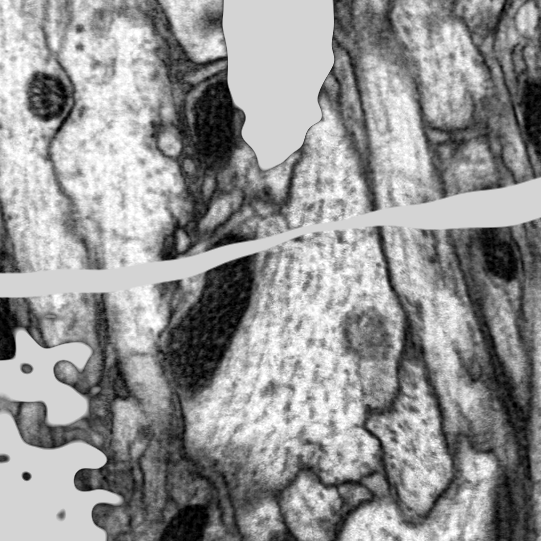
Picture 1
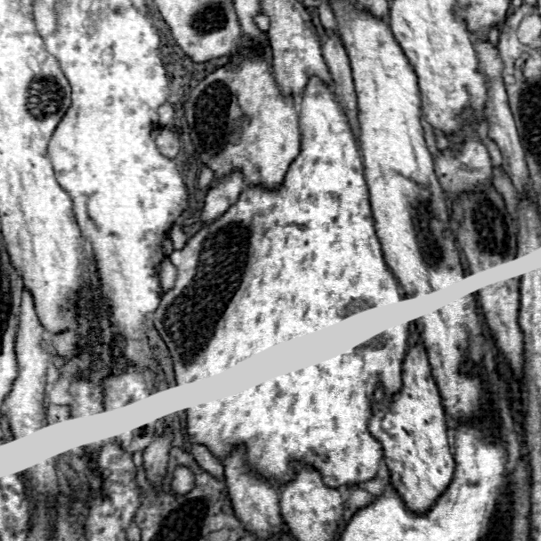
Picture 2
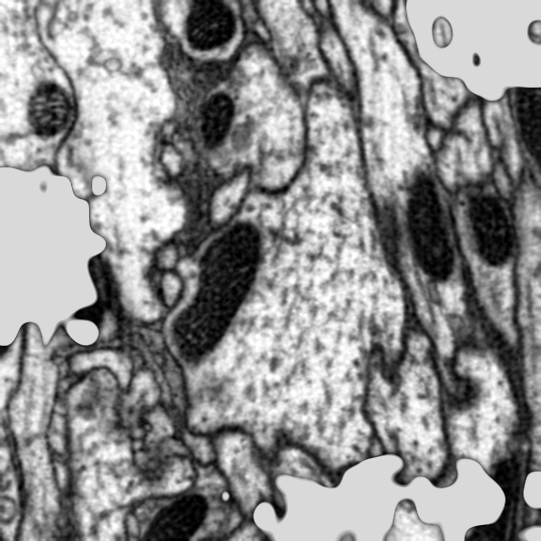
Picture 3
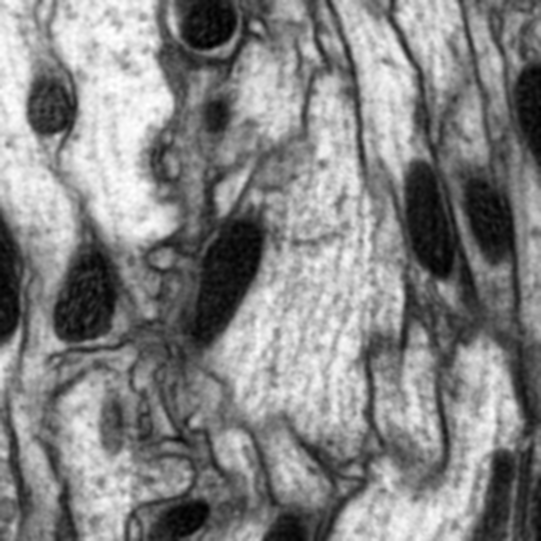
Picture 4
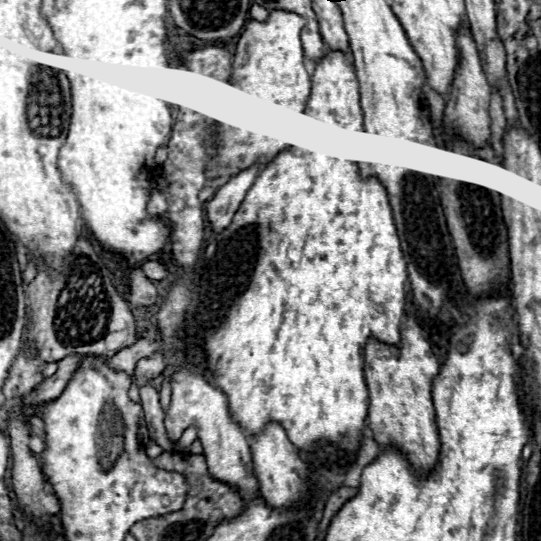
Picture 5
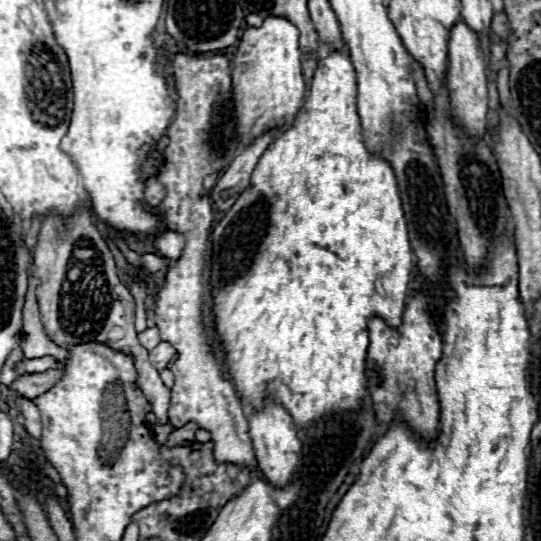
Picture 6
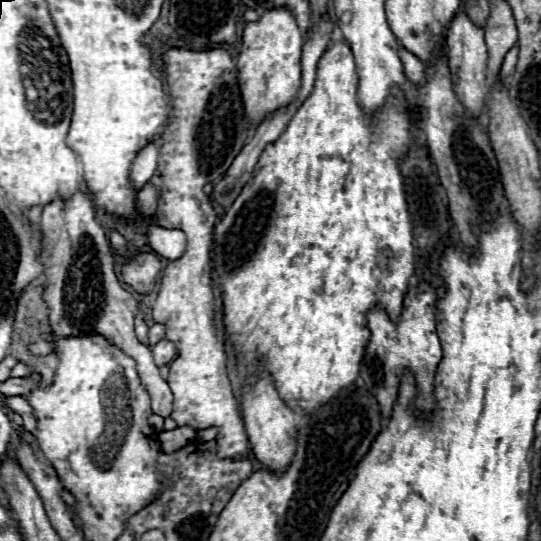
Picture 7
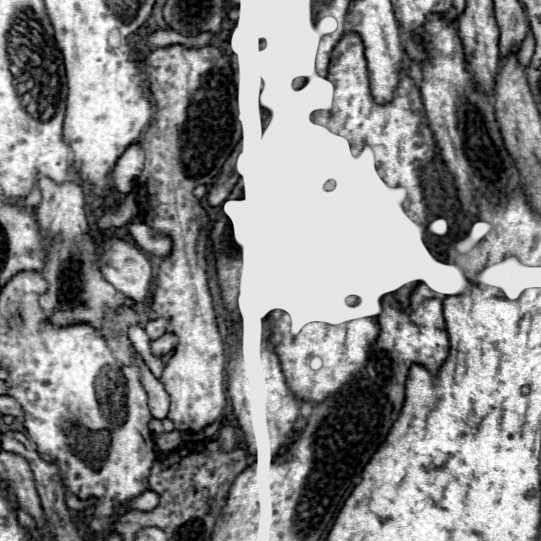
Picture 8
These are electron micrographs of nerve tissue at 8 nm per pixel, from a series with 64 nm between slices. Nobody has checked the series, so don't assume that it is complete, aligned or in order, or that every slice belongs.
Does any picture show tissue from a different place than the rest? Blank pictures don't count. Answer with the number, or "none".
none

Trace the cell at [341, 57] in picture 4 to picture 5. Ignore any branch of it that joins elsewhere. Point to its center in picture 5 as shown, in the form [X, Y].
[331, 22]

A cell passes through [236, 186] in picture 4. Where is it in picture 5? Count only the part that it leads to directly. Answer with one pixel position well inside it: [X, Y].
[221, 210]

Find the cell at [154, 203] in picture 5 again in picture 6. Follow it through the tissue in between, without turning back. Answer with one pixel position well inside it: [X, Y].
[155, 193]

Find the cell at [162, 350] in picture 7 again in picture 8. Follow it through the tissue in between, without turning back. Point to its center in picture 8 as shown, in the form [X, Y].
[165, 345]

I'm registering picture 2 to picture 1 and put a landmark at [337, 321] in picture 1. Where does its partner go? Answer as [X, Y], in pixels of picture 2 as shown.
[330, 301]

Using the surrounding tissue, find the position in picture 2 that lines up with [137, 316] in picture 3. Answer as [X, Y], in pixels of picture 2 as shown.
[132, 303]

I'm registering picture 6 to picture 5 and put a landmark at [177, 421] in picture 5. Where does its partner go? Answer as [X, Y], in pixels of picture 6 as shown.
[180, 410]

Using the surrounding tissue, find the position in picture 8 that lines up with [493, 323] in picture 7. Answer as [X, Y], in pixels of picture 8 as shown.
[501, 323]

